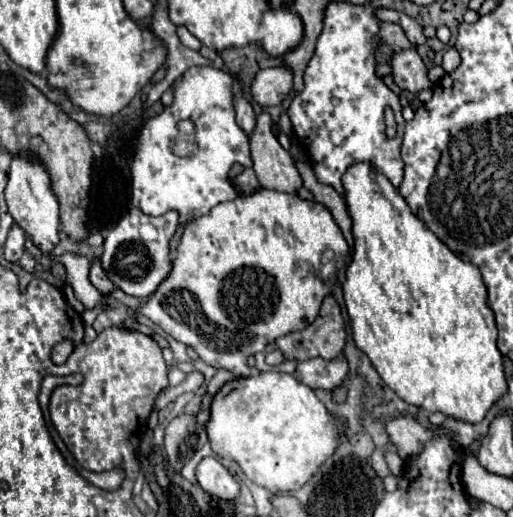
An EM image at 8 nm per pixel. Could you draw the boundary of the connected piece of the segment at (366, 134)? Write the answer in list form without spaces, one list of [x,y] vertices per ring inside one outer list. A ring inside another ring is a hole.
[[[330,3],[324,17],[324,31],[318,37],[314,57],[308,63],[306,75],[304,75],[304,89],[300,95],[296,95],[290,103],[288,115],[294,125],[294,133],[300,139],[302,145],[306,145],[306,151],[312,159],[312,167],[316,171],[316,177],[332,185],[338,193],[342,193],[340,177],[342,173],[358,161],[370,161],[376,165],[394,187],[402,183],[402,169],[404,161],[400,161],[400,141],[404,135],[406,121],[402,119],[402,107],[398,103],[398,97],[382,83],[382,79],[376,77],[376,61],[374,61],[374,41],[378,33],[378,19],[374,17],[374,7],[370,5],[348,5],[348,3]],[[390,107],[396,115],[398,130],[394,139],[386,139],[384,135],[384,109]]]

